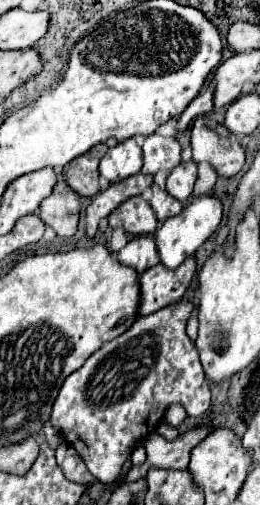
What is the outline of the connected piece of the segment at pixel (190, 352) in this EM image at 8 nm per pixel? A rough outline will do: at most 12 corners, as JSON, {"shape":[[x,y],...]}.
{"shape":[[192,303],[138,317],[50,421],[100,483],[166,407],[210,407]]}

